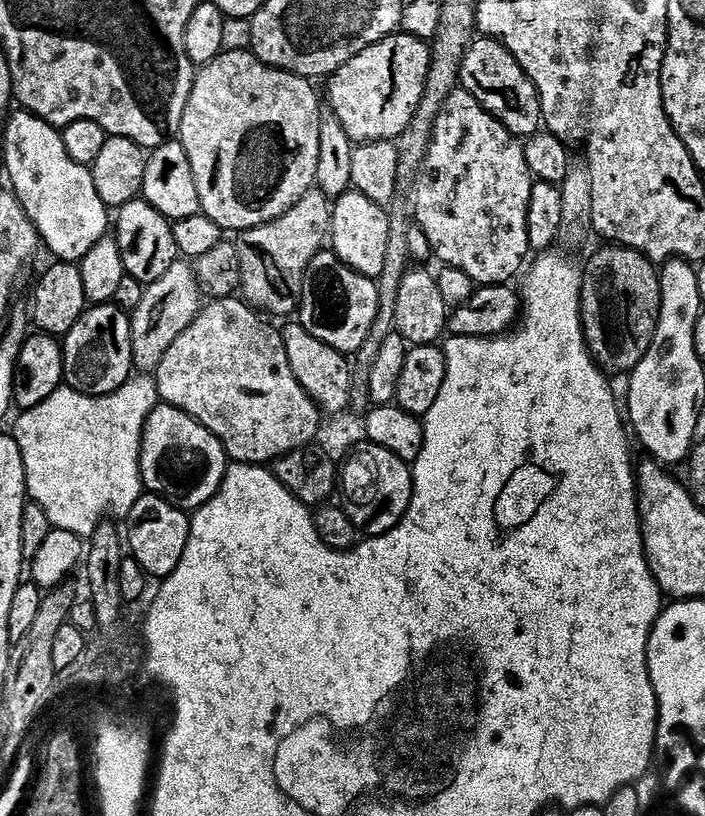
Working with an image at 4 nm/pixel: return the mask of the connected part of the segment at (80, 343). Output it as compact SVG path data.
M115 303L92 304L84 309L84 313L74 322L74 326L63 337L64 349L64 378L63 383L75 390L84 392L87 396L105 396L117 392L122 385L133 375L132 363L132 321L129 313L115 308Z

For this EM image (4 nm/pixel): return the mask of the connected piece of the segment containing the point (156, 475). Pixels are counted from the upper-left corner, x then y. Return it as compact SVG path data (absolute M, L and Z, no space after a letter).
M163 402L148 415L148 421L142 434L140 443L140 479L143 487L151 495L161 496L163 500L169 500L175 508L195 510L201 508L217 490L228 473L230 457L224 451L224 444L206 426L202 426L192 416L188 416L182 410Z

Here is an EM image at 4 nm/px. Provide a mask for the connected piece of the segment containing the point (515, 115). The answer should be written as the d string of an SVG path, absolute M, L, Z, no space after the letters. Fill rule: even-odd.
M476 38L464 52L458 81L459 87L468 91L482 106L482 110L489 112L516 138L528 138L534 132L530 125L524 124L532 112L532 106L534 110L534 98L532 102L532 80L524 73L523 66L525 65L498 40Z

